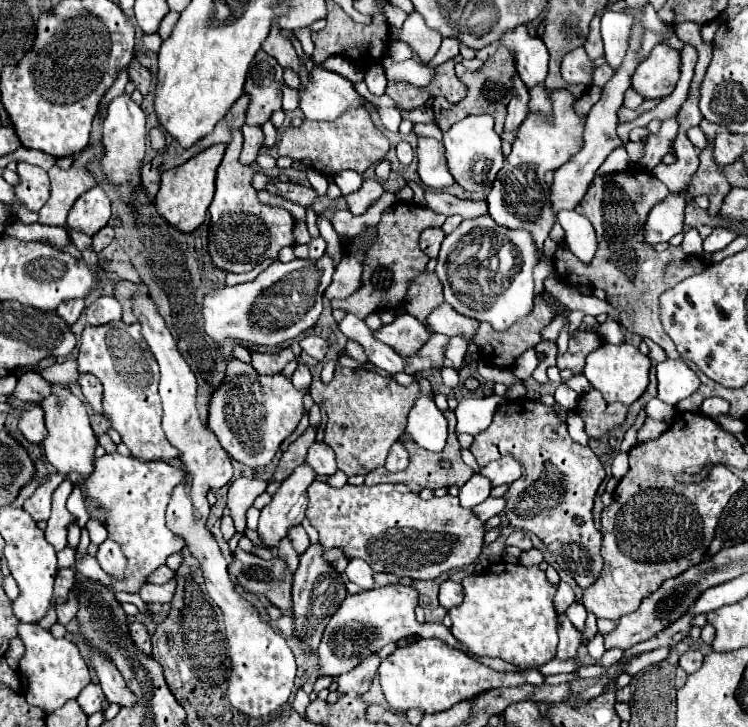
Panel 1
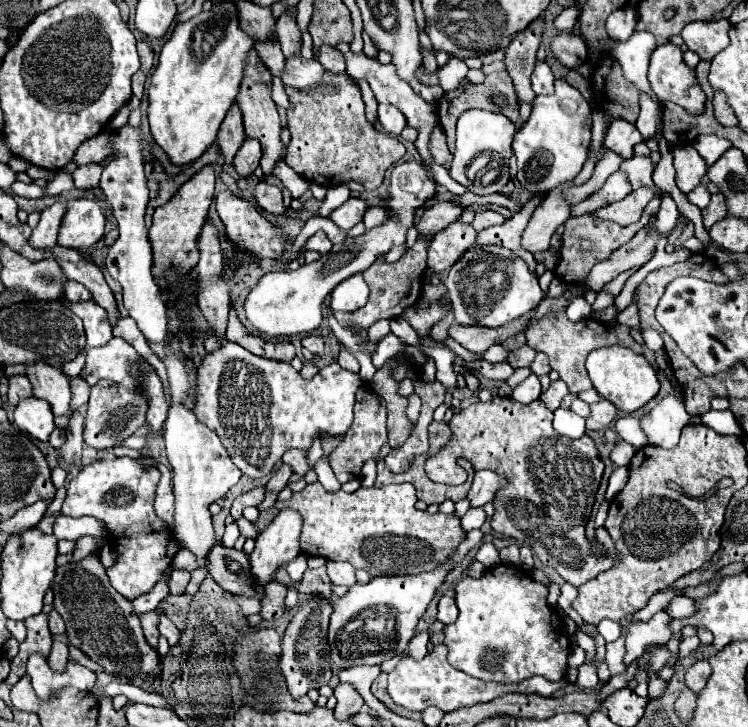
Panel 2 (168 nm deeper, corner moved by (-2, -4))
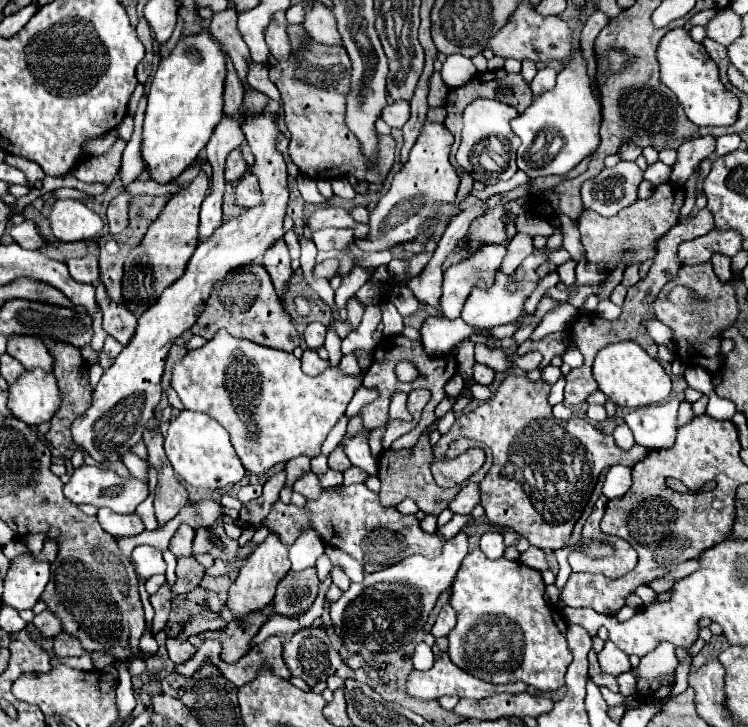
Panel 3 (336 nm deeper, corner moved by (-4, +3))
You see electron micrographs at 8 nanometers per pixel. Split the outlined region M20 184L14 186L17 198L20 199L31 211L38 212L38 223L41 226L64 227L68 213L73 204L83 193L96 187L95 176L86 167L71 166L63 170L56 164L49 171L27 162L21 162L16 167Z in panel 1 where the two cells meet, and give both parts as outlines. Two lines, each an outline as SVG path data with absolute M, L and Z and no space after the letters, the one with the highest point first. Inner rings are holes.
M21 162L16 167L20 184L14 186L17 198L31 211L38 212L50 197L50 179L48 171L27 162Z
M56 164L48 171L50 197L38 210L41 226L64 227L73 204L83 193L96 187L95 176L86 167L63 170Z

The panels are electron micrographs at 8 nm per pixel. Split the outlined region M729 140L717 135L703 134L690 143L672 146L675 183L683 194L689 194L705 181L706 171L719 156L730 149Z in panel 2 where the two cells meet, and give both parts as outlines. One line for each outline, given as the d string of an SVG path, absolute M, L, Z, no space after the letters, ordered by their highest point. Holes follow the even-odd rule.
M710 134L700 135L692 144L708 167L711 167L724 151L732 147L729 140Z
M693 144L674 145L672 151L676 186L683 194L689 194L701 182L705 181L708 166Z

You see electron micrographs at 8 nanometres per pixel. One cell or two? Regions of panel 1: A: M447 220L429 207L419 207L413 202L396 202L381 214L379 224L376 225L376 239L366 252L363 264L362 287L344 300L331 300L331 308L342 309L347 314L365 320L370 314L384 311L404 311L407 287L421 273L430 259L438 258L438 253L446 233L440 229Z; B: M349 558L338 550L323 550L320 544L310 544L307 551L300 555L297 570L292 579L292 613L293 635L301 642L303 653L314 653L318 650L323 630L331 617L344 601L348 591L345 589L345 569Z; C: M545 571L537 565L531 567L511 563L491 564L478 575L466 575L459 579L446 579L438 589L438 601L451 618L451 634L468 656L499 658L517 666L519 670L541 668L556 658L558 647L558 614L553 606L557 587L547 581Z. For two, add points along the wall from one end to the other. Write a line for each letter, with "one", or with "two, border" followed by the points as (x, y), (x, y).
A: two, border (439, 228), (428, 227), (419, 236), (419, 247), (430, 258)
B: two, border (324, 550), (322, 558), (343, 574)
C: two, border (459, 580), (462, 586), (463, 598), (448, 612)

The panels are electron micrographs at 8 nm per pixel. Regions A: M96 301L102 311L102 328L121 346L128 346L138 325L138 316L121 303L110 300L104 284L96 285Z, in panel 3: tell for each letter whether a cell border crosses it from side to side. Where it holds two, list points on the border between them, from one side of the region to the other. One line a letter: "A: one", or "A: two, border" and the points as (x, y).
A: one

